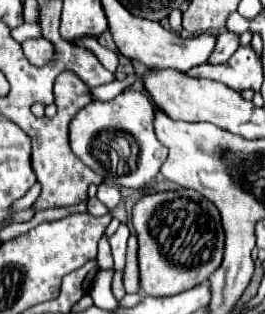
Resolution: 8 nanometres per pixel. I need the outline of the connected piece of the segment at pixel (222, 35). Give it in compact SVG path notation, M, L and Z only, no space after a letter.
M229 30L227 32L219 32L217 46L215 46L215 52L209 58L209 64L223 64L223 62L227 62L235 54L237 48L239 48L239 34L229 32Z

